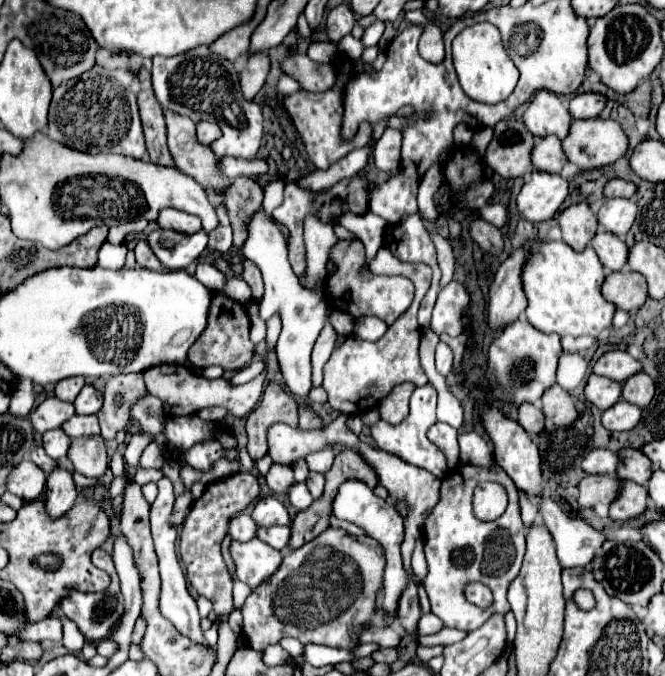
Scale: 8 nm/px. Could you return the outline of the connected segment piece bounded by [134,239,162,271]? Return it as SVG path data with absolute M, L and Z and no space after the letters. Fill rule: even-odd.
M144 239L138 241L134 253L136 253L136 261L138 261L140 267L152 269L152 271L162 271L162 263L156 259L154 251L148 247L148 243L144 243Z

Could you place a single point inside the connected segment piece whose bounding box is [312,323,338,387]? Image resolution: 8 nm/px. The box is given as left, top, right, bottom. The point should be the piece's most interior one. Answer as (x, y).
(324, 346)

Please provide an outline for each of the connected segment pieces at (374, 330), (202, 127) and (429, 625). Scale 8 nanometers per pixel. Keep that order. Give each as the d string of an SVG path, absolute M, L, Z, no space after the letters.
M370 317L368 319L358 319L356 327L354 327L354 333L360 339L376 341L376 339L380 339L386 333L386 325L380 319L370 319Z
M200 121L196 127L198 127L198 141L204 145L210 145L212 141L220 139L220 135L222 135L220 127L216 123L210 123L210 121Z
M428 613L428 615L420 617L420 623L418 623L420 635L432 635L432 633L436 633L440 629L442 629L442 623L440 623L440 619L436 615Z

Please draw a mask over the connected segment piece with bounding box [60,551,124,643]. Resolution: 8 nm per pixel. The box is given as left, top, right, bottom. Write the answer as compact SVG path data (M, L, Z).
M102 551L102 569L108 571L108 575L110 575L110 579L112 579L110 585L108 585L108 589L104 589L104 591L100 591L100 593L70 591L70 595L64 597L62 603L60 603L64 615L66 615L68 619L72 619L72 621L80 627L80 631L84 633L86 641L92 641L92 643L98 643L100 639L106 639L106 637L112 633L112 629L118 625L118 621L120 621L120 617L122 617L122 613L124 613L124 599L122 599L122 595L120 595L118 575L116 575L112 557L110 557L108 553L104 553L104 551Z

